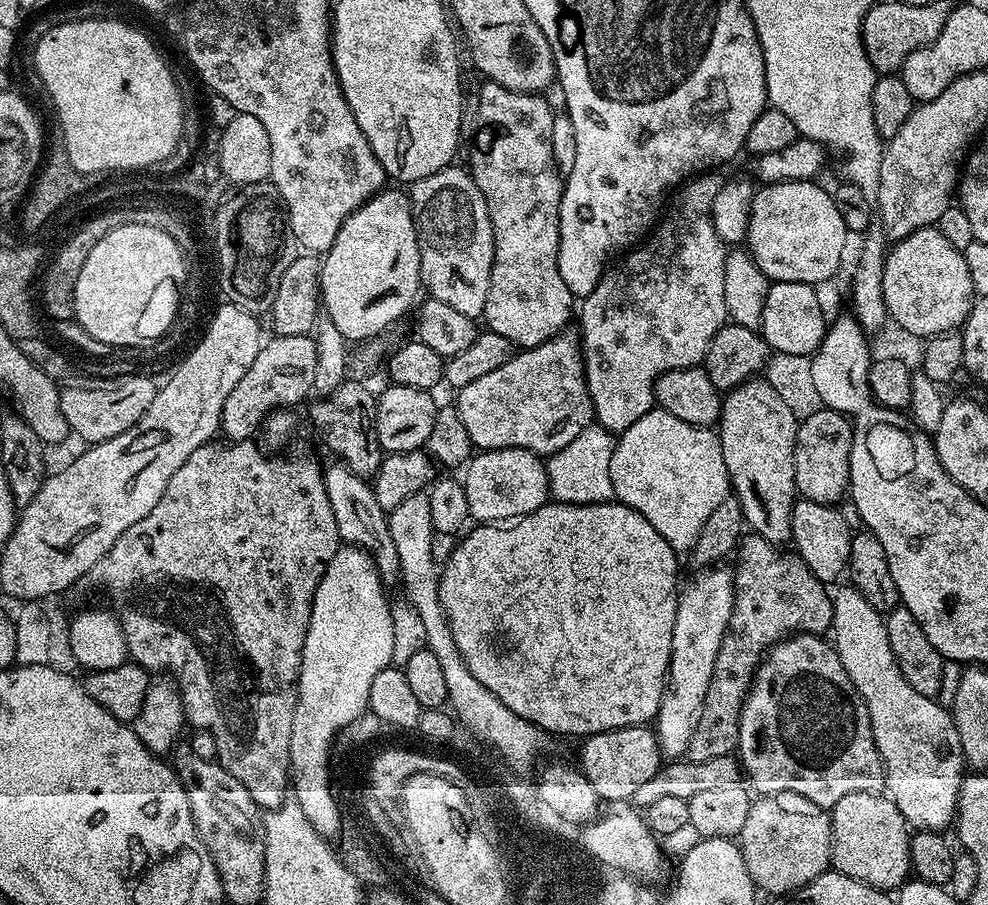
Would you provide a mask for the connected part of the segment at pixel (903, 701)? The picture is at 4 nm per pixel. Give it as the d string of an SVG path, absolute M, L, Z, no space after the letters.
M845 586L834 592L830 640L850 682L854 682L858 694L866 702L874 742L884 763L884 787L887 795L894 802L894 806L898 806L909 829L943 833L944 827L947 824L949 827L956 819L960 787L966 775L962 742L951 711L945 705L943 708L939 699L918 694L918 690L914 690L914 686L910 686L910 682L902 678L902 670L898 670L894 650L890 650L890 634L885 613L870 606L870 602L862 598L857 588Z

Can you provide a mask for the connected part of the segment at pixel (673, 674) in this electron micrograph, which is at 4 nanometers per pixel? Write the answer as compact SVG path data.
M709 566L697 571L697 576L678 592L668 678L654 721L660 755L669 761L679 760L687 753L694 726L698 724L702 712L702 702L706 702L706 690L710 690L714 662L730 622L736 585L733 569L724 567L728 566Z

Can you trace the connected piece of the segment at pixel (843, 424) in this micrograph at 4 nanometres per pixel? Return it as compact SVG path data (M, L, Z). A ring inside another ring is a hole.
M822 407L796 425L794 478L797 493L805 500L839 505L850 492L852 421L843 412Z

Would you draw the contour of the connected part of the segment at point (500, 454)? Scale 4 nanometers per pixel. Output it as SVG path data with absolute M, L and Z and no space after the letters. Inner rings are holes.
M490 448L473 455L463 469L469 517L476 522L512 522L537 512L549 503L548 470L545 461L530 450Z

